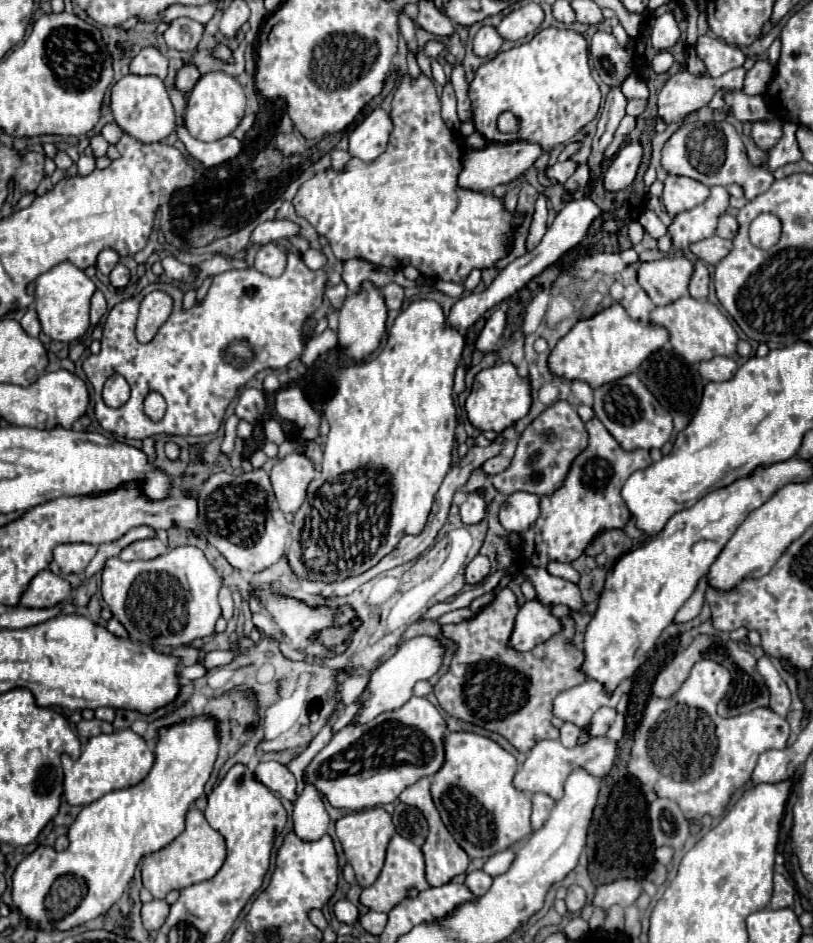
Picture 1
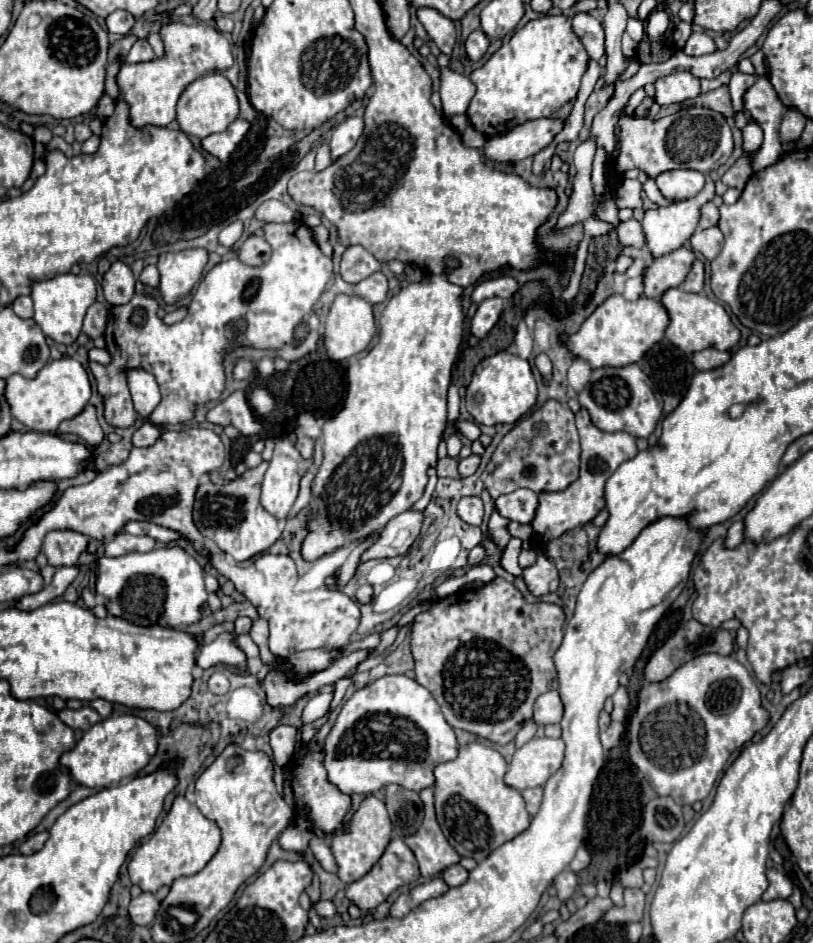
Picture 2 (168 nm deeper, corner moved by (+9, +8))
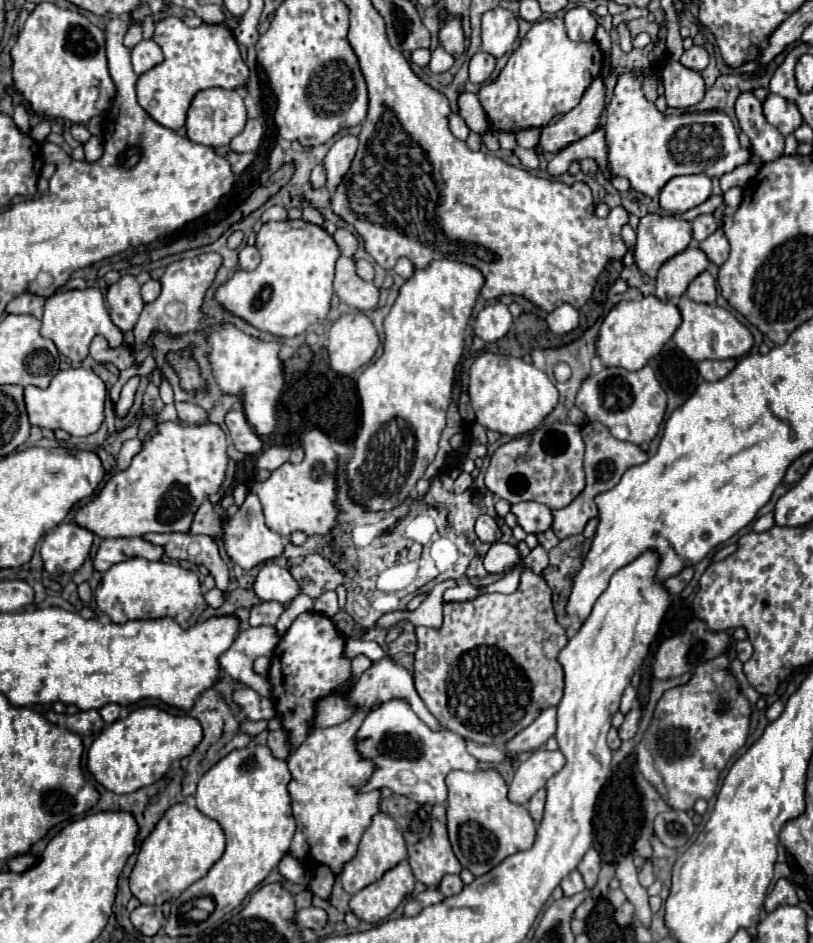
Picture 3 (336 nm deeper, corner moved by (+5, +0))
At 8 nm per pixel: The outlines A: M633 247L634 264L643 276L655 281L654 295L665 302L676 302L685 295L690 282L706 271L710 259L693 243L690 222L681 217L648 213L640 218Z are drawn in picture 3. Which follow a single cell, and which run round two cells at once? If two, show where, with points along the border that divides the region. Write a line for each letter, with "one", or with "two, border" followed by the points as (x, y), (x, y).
A: two, border (693, 243), (672, 255), (657, 270), (654, 279)

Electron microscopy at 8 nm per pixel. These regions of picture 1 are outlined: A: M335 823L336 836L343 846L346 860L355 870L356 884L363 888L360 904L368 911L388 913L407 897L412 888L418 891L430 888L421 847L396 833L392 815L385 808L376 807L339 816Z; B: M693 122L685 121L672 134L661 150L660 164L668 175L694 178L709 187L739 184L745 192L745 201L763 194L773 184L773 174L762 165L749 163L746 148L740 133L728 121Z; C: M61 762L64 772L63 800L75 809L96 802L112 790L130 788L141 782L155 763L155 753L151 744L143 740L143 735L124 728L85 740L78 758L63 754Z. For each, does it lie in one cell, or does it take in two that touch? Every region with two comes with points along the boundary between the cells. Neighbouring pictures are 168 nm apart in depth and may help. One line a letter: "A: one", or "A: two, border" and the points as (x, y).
A: two, border (396, 833), (388, 841), (384, 861), (377, 877), (372, 883), (363, 888)
B: one
C: one

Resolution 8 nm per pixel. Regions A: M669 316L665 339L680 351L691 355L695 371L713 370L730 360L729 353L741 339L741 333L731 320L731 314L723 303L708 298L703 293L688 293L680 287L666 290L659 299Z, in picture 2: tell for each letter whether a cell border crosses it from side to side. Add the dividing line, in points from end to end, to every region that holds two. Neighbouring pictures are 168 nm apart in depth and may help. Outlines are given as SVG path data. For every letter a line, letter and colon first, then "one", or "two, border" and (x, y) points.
A: two, border (728, 351), (715, 347), (706, 347), (695, 351), (691, 355)

